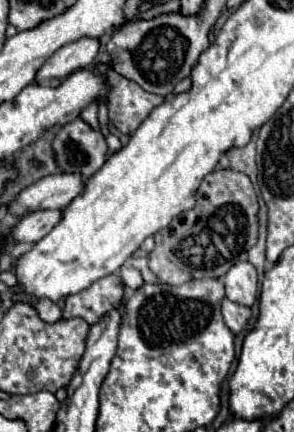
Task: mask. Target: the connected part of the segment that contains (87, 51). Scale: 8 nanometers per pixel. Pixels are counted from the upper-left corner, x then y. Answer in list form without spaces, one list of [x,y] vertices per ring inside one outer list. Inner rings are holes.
[[[83,36],[81,40],[69,42],[65,46],[61,46],[37,72],[37,80],[51,80],[51,78],[67,78],[69,74],[87,68],[97,52],[99,52],[99,38],[89,38]]]

